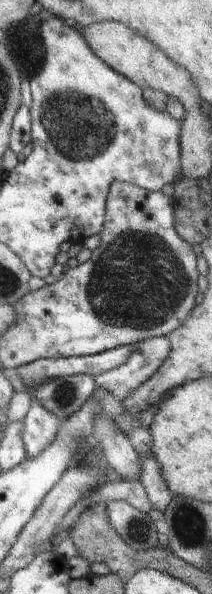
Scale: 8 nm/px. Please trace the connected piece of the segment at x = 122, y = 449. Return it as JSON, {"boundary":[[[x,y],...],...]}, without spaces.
{"boundary":[[[108,414],[100,416],[94,424],[94,432],[88,438],[93,445],[96,442],[102,444],[104,456],[108,460],[110,471],[122,481],[136,481],[140,479],[141,467],[139,454],[130,444],[126,434],[118,432],[114,422]]]}

